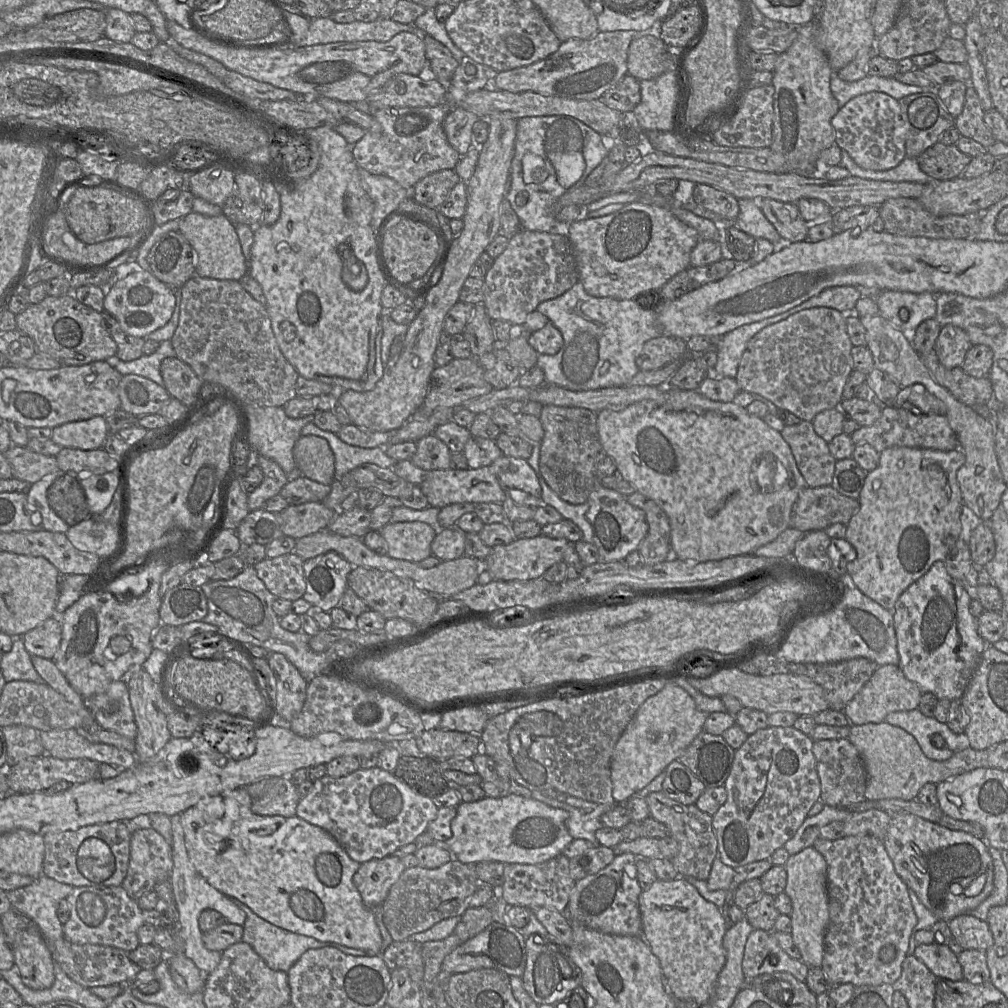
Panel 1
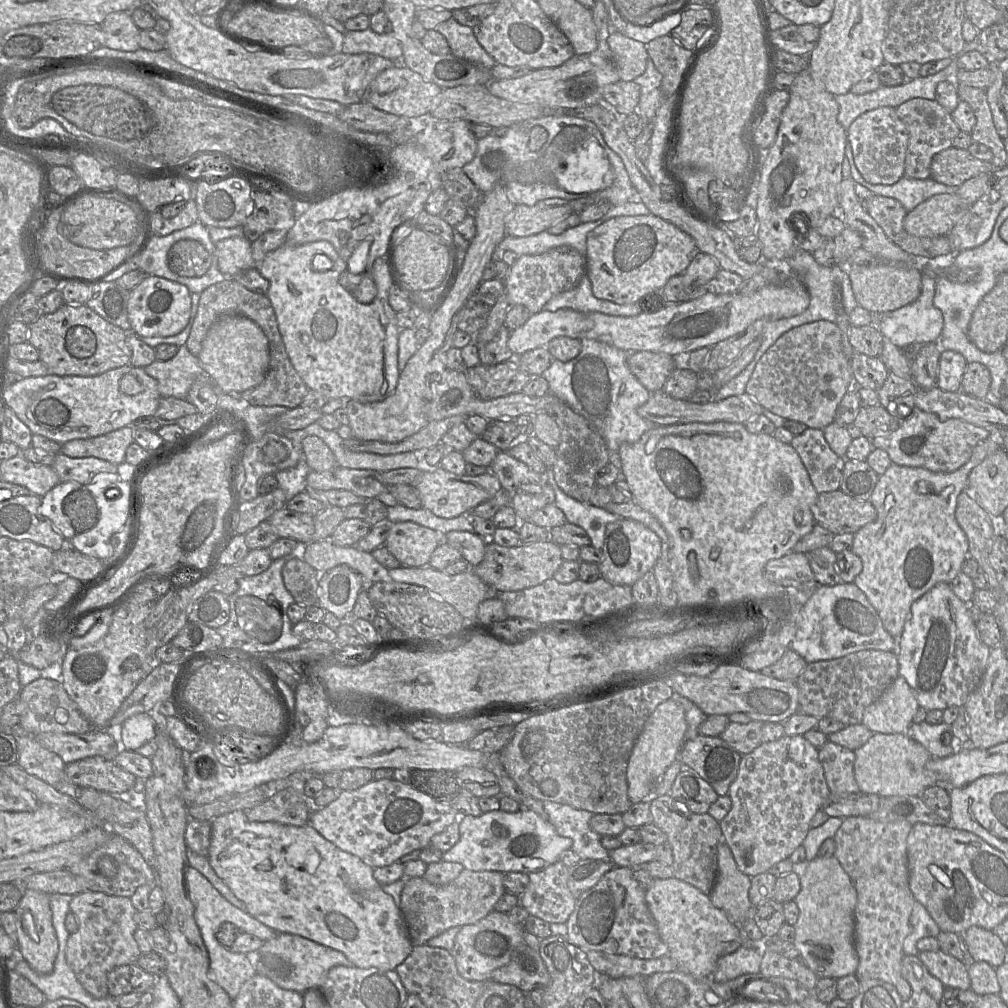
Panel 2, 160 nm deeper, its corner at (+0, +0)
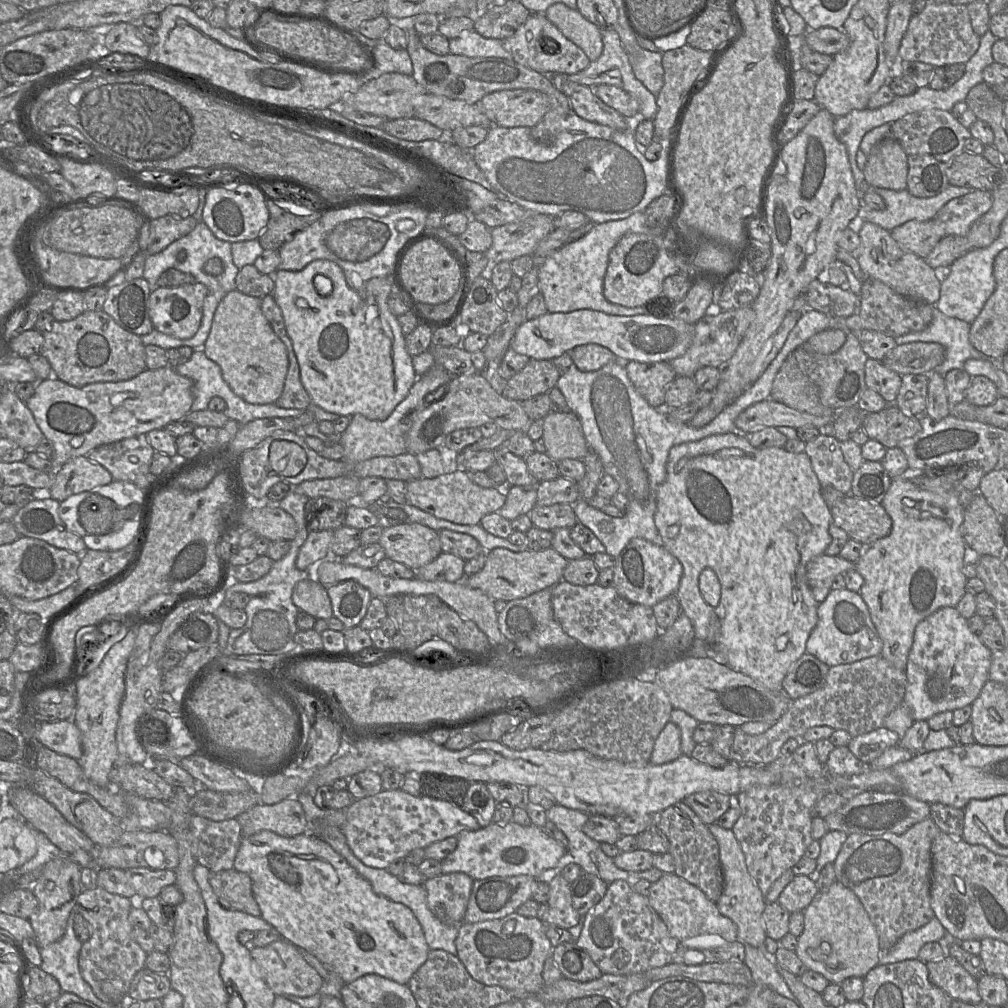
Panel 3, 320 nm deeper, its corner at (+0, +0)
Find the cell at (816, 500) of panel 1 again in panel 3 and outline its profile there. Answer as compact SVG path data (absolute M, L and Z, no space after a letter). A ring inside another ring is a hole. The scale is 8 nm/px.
M851 494L833 506L830 512L832 523L863 545L871 545L888 536L892 529L892 519L881 504Z

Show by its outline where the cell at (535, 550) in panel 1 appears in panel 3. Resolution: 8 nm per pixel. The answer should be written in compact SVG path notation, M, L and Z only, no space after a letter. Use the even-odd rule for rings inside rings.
M552 547L540 551L525 550L513 552L506 548L495 548L486 552L484 567L466 577L465 583L480 589L497 600L511 601L524 598L547 587L553 587L562 580L568 560Z

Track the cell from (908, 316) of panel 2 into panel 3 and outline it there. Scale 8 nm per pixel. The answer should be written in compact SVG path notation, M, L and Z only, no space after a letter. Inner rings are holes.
M934 305L933 319L922 331L911 332L895 338L897 345L910 342L933 342L941 344L946 350L944 361L934 371L943 377L953 369L962 369L968 359L981 359L1002 367L1001 359L989 357L977 350L970 342L971 324L949 317Z

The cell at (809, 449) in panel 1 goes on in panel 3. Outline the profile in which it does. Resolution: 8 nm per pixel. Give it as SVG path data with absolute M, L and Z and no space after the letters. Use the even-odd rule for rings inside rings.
M823 431L805 443L805 453L821 486L832 486L848 495L851 493L854 471L845 461L840 444L834 435Z

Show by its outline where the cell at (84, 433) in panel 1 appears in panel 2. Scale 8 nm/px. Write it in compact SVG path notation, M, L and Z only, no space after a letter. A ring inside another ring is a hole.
M126 426L108 434L75 439L61 445L60 453L71 458L95 457L115 465L125 461L126 450L134 442L131 426Z

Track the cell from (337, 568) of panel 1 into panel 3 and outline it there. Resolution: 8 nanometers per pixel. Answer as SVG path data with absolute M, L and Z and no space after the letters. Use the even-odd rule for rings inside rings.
M353 580L326 586L334 617L341 620L345 628L360 625L372 595L368 589Z

